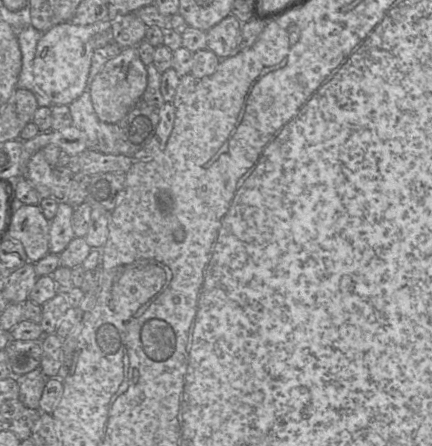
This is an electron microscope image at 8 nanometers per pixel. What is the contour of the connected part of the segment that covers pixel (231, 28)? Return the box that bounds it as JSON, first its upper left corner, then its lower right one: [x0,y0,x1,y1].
[207,15,242,59]

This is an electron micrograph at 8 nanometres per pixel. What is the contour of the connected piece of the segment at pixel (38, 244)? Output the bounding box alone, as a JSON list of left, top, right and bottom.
[9,204,50,263]

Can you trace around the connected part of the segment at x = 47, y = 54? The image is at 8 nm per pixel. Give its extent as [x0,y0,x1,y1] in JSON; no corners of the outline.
[33,22,98,106]

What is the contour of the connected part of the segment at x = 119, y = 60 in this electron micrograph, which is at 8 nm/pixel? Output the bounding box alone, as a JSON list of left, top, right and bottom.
[91,48,147,123]

